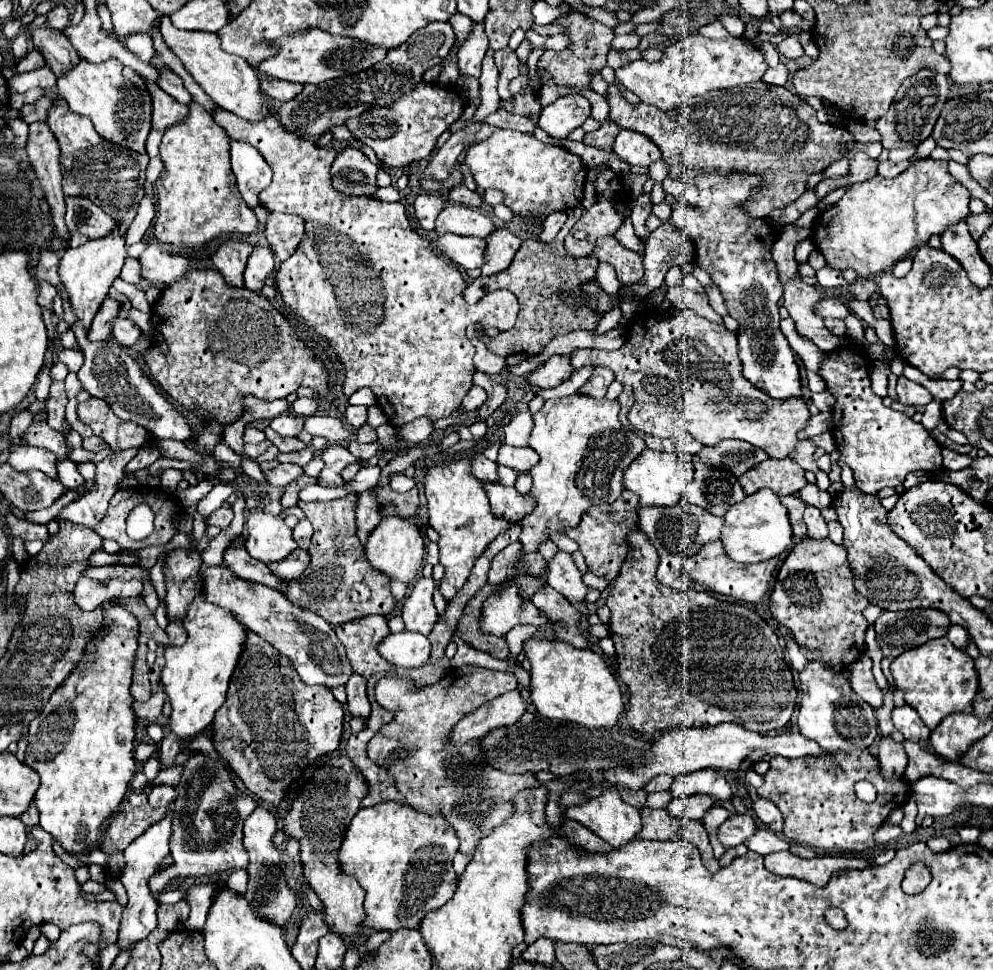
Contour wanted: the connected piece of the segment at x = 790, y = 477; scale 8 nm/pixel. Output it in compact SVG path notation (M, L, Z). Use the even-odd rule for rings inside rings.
M769 458L747 470L743 476L739 476L739 484L747 496L755 494L761 488L771 488L777 496L789 496L797 494L807 484L803 472L805 470L789 458Z

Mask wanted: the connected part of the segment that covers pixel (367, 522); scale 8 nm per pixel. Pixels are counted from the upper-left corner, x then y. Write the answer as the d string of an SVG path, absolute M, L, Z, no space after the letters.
M369 492L359 494L359 502L355 506L355 524L357 524L357 538L361 544L367 542L369 534L381 520L377 508L379 508L379 502L373 494L369 494Z

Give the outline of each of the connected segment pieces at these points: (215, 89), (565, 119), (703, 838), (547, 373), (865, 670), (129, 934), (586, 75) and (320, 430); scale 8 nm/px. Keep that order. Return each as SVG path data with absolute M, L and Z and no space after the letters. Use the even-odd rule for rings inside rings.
M163 16L161 22L161 34L165 44L177 54L177 58L183 62L185 70L195 78L195 82L217 102L217 106L237 114L239 118L245 118L249 122L263 120L267 116L275 114L275 106L259 88L257 72L239 56L229 54L221 48L217 34L211 32L185 32L173 28L167 16Z
M567 94L543 108L537 126L551 138L567 138L575 128L583 126L589 112L591 104L587 99L579 94Z
M649 808L641 810L641 818L643 818L643 830L641 830L639 838L679 840L685 836L689 842L693 842L701 850L703 856L713 856L707 832L701 822L679 820L679 818L671 816L667 810L649 810Z
M551 356L543 366L529 374L531 386L553 388L565 382L573 374L573 366L569 366L569 356Z
M863 654L849 668L845 666L845 670L849 670L849 686L853 688L853 692L859 694L859 698L863 702L867 702L869 706L873 706L877 710L883 704L883 692L877 688L877 682L873 678L871 658Z
M173 802L169 804L171 812L167 814L165 820L157 822L155 826L151 826L145 834L141 834L139 838L135 838L131 842L131 846L125 850L125 868L121 874L121 882L127 888L127 896L129 902L123 910L123 918L121 918L121 928L119 928L119 940L117 946L119 950L129 950L133 948L137 942L145 940L155 928L157 928L157 900L153 898L147 880L151 874L159 872L159 864L163 858L167 858L171 854L169 850L169 834L171 834L171 814L173 814Z
M569 14L557 20L557 24L565 24L569 28L569 38L571 38L571 46L563 52L553 52L547 50L541 60L539 60L539 68L547 70L551 74L553 84L557 86L569 86L571 90L591 90L591 76L601 72L605 66L605 58L611 46L611 40L615 38L613 30L603 26L601 22L585 16L585 14Z
M309 416L305 418L305 426L303 426L311 436L325 436L331 444L337 442L349 442L355 440L355 434L351 434L339 418L333 416Z

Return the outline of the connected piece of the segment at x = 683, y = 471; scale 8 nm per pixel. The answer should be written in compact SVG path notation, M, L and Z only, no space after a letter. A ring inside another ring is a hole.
M643 450L639 458L625 470L623 488L639 496L639 506L677 506L683 498L683 488L693 480L693 462L667 452Z

